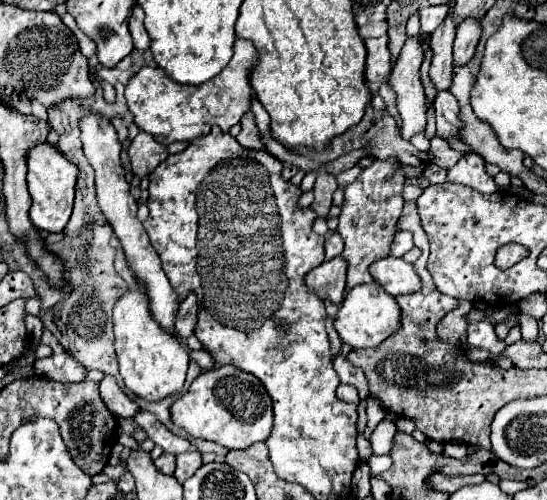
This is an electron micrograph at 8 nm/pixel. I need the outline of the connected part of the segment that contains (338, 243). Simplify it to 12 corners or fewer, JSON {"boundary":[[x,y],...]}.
{"boundary":[[333,234],[325,240],[325,258],[341,256],[343,238]]}

